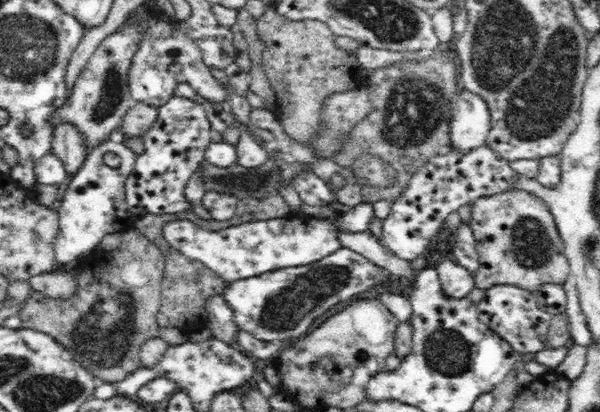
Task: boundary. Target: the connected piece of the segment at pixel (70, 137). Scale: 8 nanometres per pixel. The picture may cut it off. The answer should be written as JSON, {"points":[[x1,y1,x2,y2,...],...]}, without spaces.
{"points":[[65,122,54,128,50,152,63,162,67,174,73,175,82,168,89,151,77,127]]}

